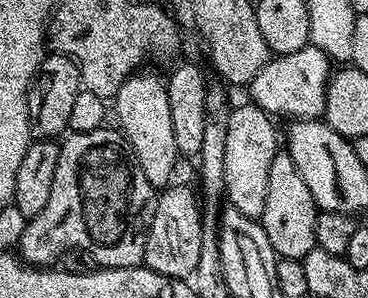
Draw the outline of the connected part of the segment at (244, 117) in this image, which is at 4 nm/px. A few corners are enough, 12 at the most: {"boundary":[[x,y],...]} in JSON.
{"boundary":[[254,104],[228,116],[224,192],[259,220],[280,149],[272,115]]}

